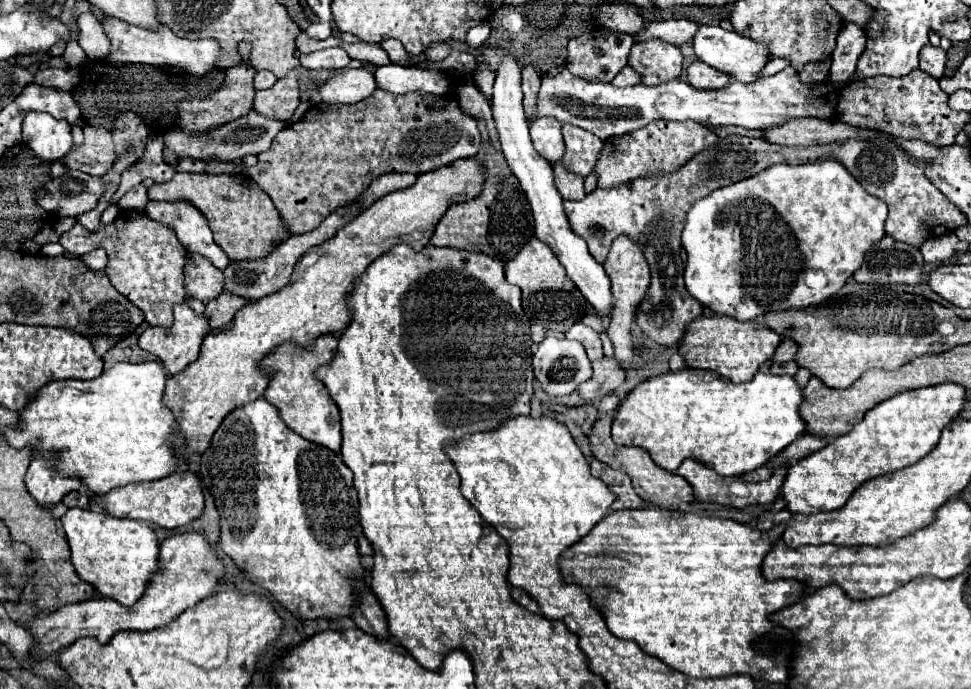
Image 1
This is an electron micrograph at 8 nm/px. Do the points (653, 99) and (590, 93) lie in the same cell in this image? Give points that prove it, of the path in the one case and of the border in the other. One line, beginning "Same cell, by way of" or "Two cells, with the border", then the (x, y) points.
Same cell, by way of (631, 100), (602, 87)

